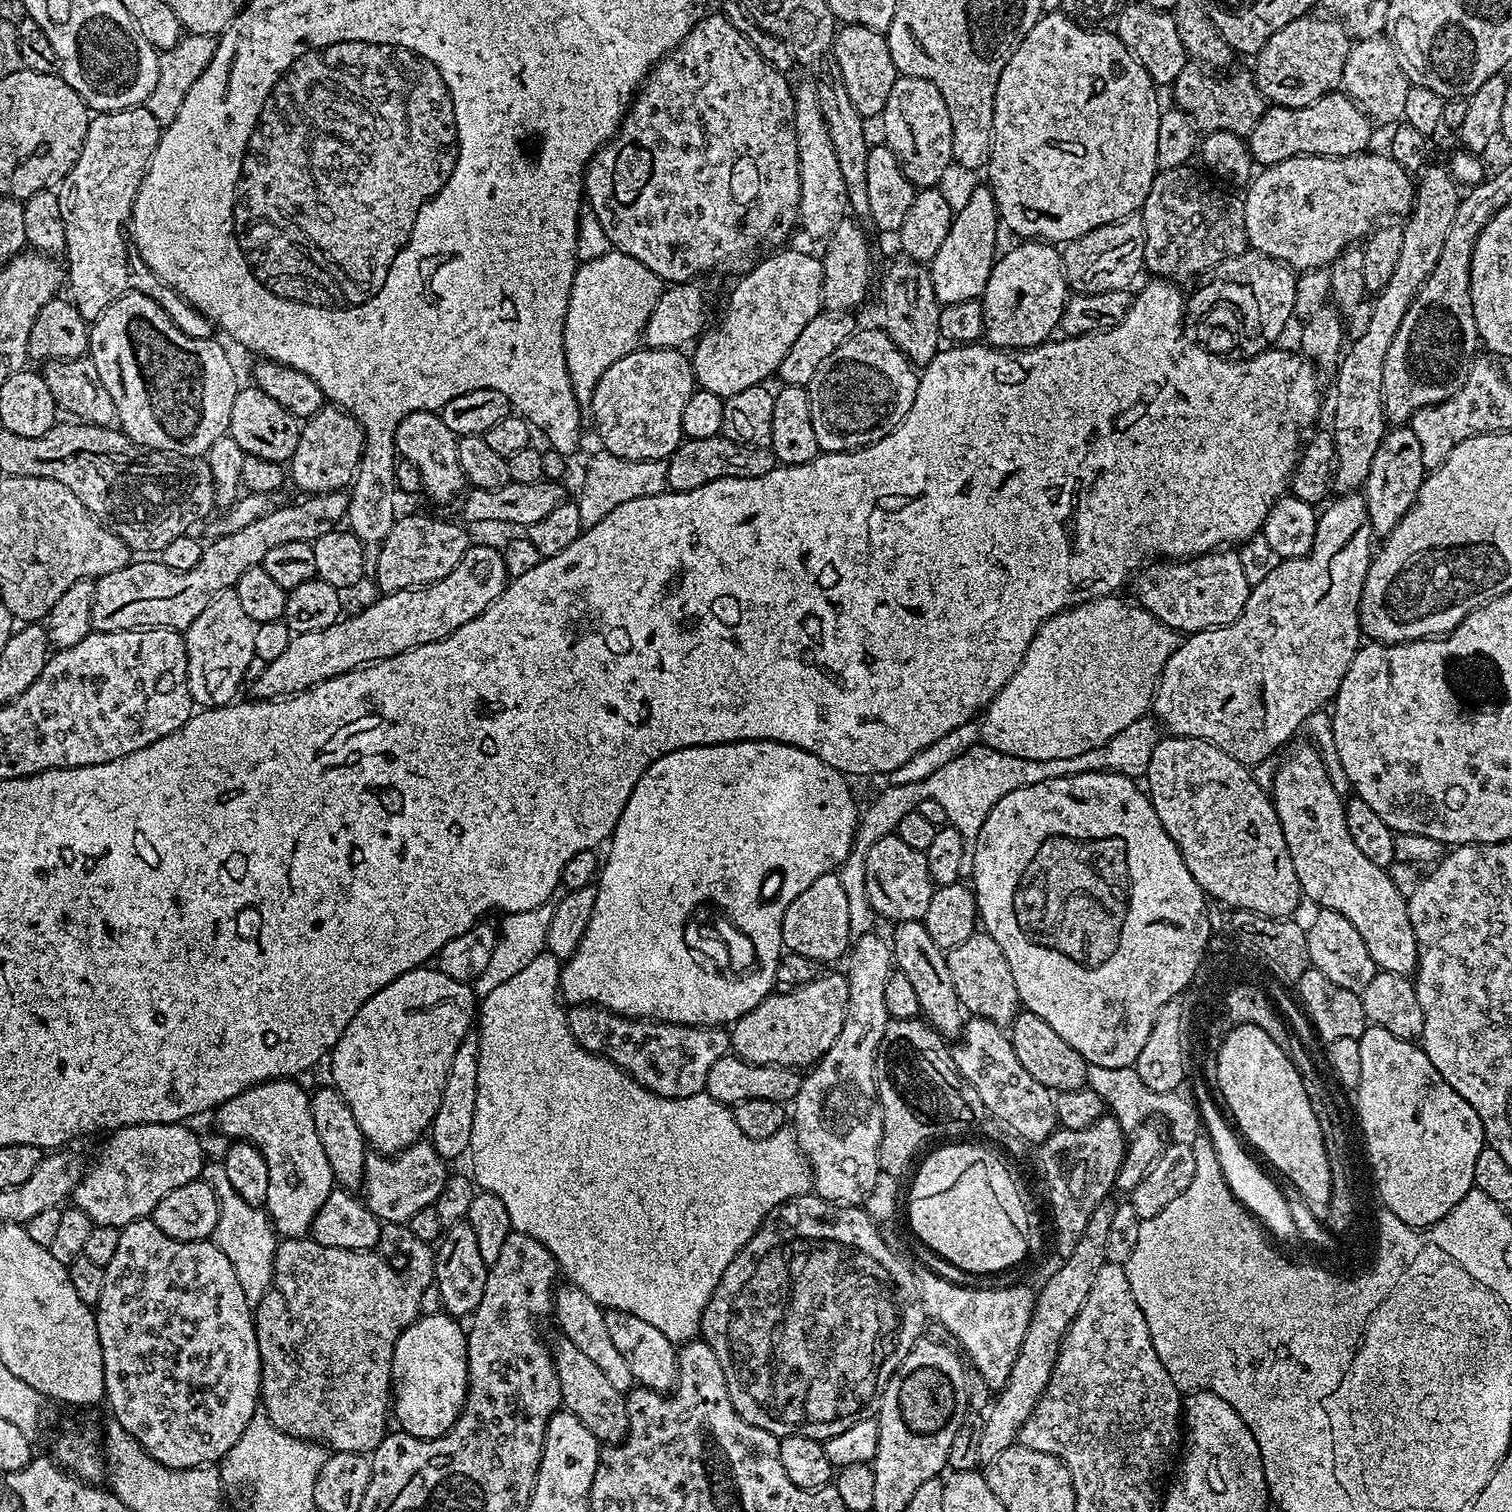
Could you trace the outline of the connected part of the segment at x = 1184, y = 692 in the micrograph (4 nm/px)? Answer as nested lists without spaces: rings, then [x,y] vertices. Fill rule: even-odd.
[[[1340,494],[1323,509],[1316,517],[1316,533],[1314,546],[1304,556],[1296,560],[1280,560],[1261,578],[1251,585],[1244,613],[1234,622],[1224,624],[1221,628],[1207,628],[1205,632],[1193,632],[1181,643],[1179,648],[1170,654],[1166,666],[1156,683],[1156,694],[1152,698],[1151,711],[1167,731],[1174,736],[1189,736],[1210,742],[1218,746],[1230,758],[1245,766],[1255,766],[1264,760],[1272,760],[1275,752],[1295,734],[1305,727],[1309,716],[1319,712],[1329,702],[1335,701],[1338,686],[1342,686],[1342,678],[1346,670],[1350,670],[1350,662],[1354,662],[1356,651],[1362,647],[1360,630],[1360,595],[1366,582],[1368,568],[1372,565],[1374,555],[1374,533],[1370,526],[1370,514],[1366,510],[1366,502],[1360,494]]]

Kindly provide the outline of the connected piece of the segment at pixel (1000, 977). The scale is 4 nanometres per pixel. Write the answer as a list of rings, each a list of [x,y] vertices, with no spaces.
[[[977,930],[970,938],[966,938],[966,942],[947,949],[946,955],[950,966],[950,978],[954,978],[954,990],[958,990],[958,998],[964,1006],[965,1013],[980,1016],[999,1026],[1011,1025],[1017,1012],[1021,1011],[1022,1005],[1018,998],[1018,986],[1014,986],[1014,974],[1010,974],[1006,954],[1002,954],[998,942],[994,942],[994,938],[990,938],[987,932]]]

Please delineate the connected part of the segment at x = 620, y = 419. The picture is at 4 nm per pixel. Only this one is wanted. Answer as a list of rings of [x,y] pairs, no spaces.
[[[637,347],[636,351],[618,358],[602,378],[598,378],[598,386],[592,392],[590,411],[596,419],[596,432],[600,435],[602,448],[618,458],[646,460],[664,459],[672,455],[672,451],[682,443],[682,410],[686,407],[686,398],[694,391],[692,362],[678,348]]]

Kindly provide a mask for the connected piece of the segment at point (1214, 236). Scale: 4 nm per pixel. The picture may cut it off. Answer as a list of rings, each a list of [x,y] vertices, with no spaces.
[[[1192,167],[1157,171],[1150,194],[1144,199],[1144,268],[1152,271],[1153,277],[1177,278],[1192,276],[1195,272],[1207,273],[1226,258],[1249,251],[1243,199],[1227,192],[1232,190],[1209,178],[1199,167]]]

